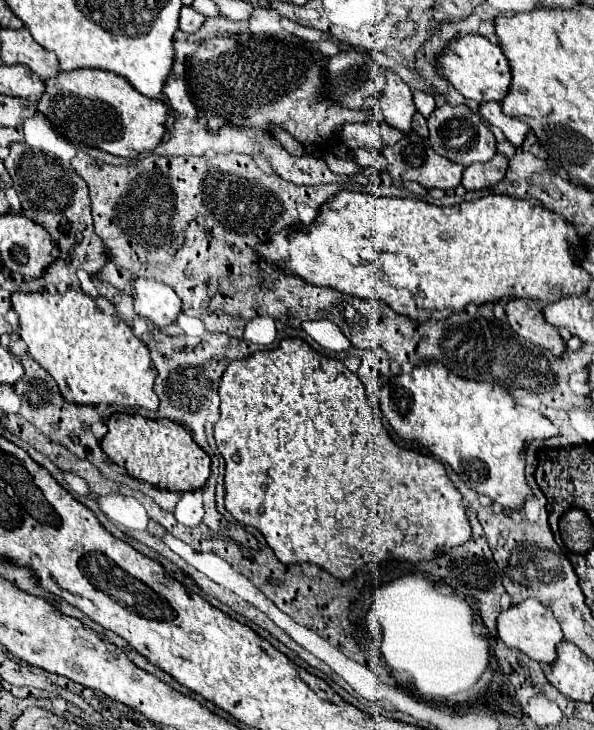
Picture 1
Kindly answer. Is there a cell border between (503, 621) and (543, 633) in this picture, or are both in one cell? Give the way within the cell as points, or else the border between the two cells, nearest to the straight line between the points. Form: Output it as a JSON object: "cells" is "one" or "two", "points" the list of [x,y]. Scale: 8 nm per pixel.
{"cells":"one","points":[[523,631]]}

